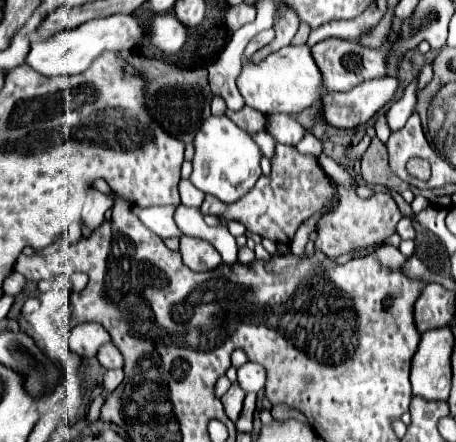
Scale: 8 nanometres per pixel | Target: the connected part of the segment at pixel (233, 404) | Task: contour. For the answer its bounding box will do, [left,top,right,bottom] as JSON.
[221,382,245,422]

